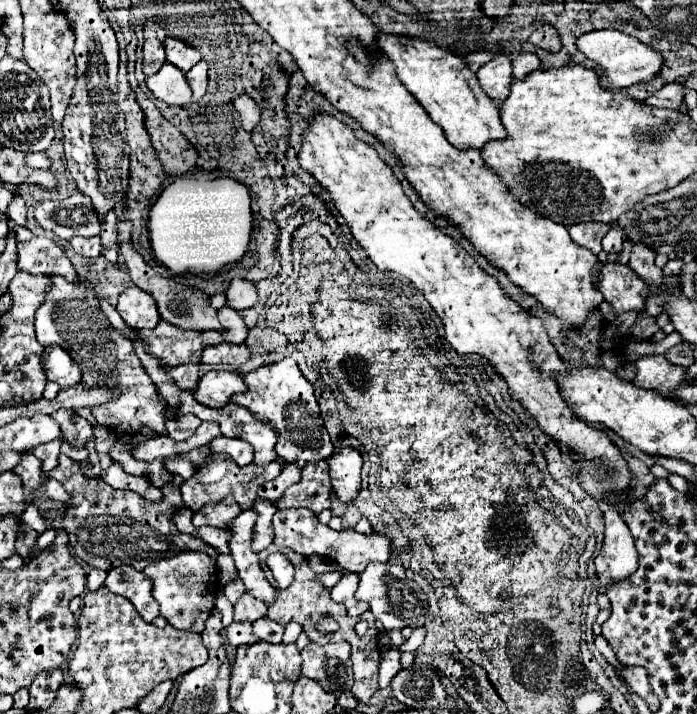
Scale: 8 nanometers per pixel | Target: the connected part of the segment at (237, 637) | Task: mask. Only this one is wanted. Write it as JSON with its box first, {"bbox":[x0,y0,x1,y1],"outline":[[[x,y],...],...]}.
{"bbox":[224,622,258,646],"outline":[[[232,622],[230,626],[224,628],[224,636],[228,640],[228,644],[232,646],[240,646],[240,644],[254,644],[258,642],[258,638],[252,634],[252,624],[244,622]]]}

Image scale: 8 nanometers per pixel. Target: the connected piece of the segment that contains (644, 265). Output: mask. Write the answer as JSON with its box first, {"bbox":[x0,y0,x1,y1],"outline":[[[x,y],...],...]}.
{"bbox":[628,244,662,284],"outline":[[[632,244],[632,252],[630,252],[630,262],[628,266],[640,276],[644,278],[648,284],[660,284],[662,278],[662,270],[654,266],[656,254],[650,248],[644,248],[644,244]]]}

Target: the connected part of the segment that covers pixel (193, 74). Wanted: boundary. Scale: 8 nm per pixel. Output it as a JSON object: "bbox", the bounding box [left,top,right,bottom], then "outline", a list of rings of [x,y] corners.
{"bbox":[186,60,208,100],"outline":[[[200,60],[198,64],[194,64],[188,72],[186,72],[186,80],[192,88],[192,100],[200,100],[206,92],[206,84],[208,84],[208,64],[204,60]]]}

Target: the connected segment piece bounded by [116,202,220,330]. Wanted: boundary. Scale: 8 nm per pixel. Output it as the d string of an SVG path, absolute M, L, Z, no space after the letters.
M120 202L116 206L116 214L118 214L116 230L118 230L120 252L122 252L122 258L126 262L128 274L132 278L132 284L138 286L138 288L142 288L144 292L148 292L156 300L158 312L160 312L162 320L166 320L166 322L170 322L170 324L174 324L178 328L184 328L184 330L218 330L220 328L220 322L218 322L216 310L208 304L208 294L204 294L198 288L186 288L186 286L174 284L174 282L170 284L170 278L162 278L160 274L156 274L146 264L146 260L142 258L142 254L132 244L132 222L128 220L128 208L124 206L124 202Z

